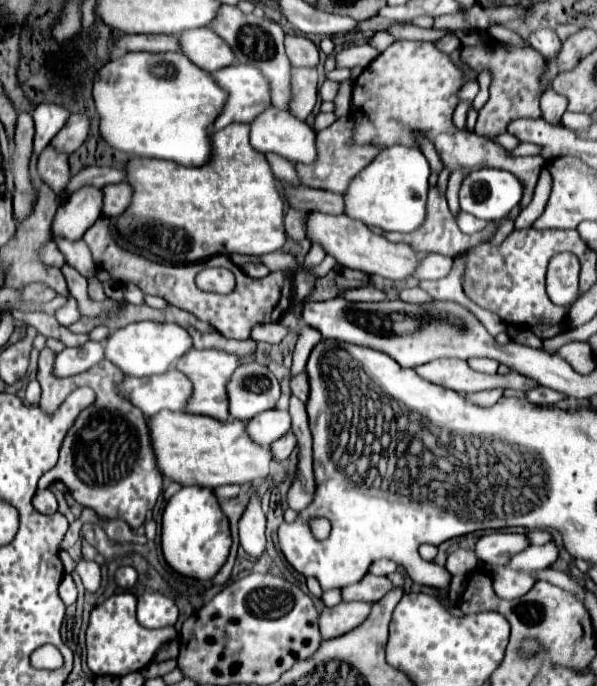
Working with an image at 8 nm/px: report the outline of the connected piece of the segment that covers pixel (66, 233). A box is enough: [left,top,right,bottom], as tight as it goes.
[52,185,102,239]

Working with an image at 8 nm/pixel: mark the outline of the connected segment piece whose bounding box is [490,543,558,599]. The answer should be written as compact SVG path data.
M546 543L542 547L526 547L524 551L516 553L506 565L490 567L494 591L498 597L504 599L518 599L520 595L528 593L530 587L536 583L534 571L548 569L558 559L558 549L554 543Z

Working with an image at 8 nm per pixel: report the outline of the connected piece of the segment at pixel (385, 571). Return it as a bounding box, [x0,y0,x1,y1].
[370,559,398,575]

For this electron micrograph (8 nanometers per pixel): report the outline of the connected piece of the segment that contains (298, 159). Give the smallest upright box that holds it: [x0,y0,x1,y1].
[250,107,318,165]

